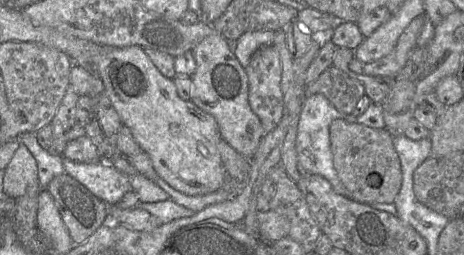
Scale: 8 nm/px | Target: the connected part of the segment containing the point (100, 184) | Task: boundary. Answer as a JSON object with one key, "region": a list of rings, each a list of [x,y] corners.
{"region":[[[62,157],[67,174],[75,178],[108,206],[117,204],[130,191],[130,178],[114,166],[98,163],[79,163]]]}

